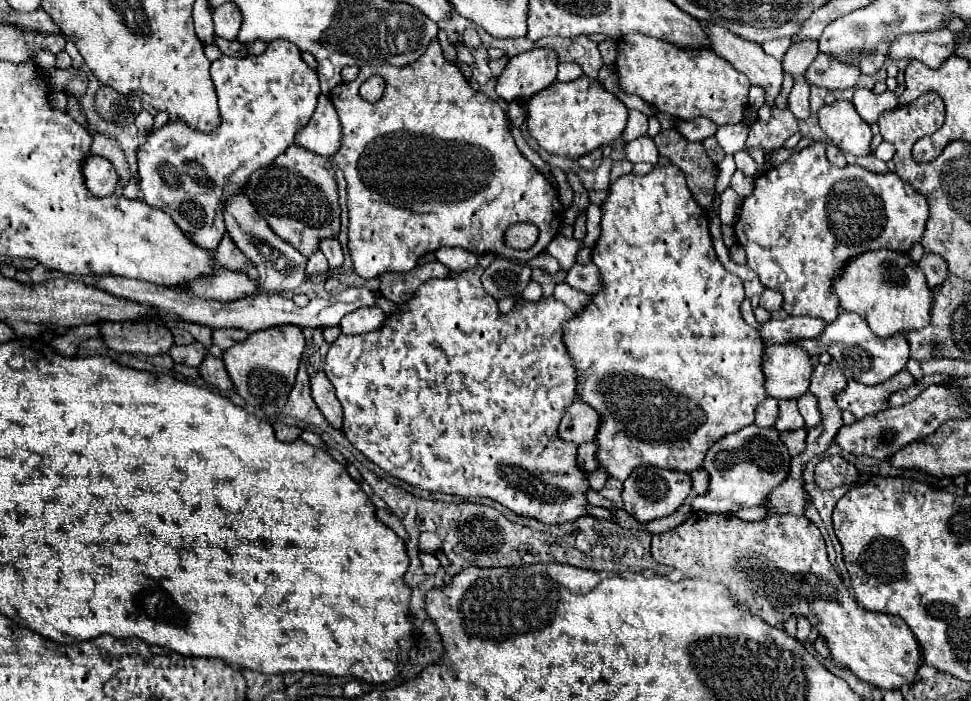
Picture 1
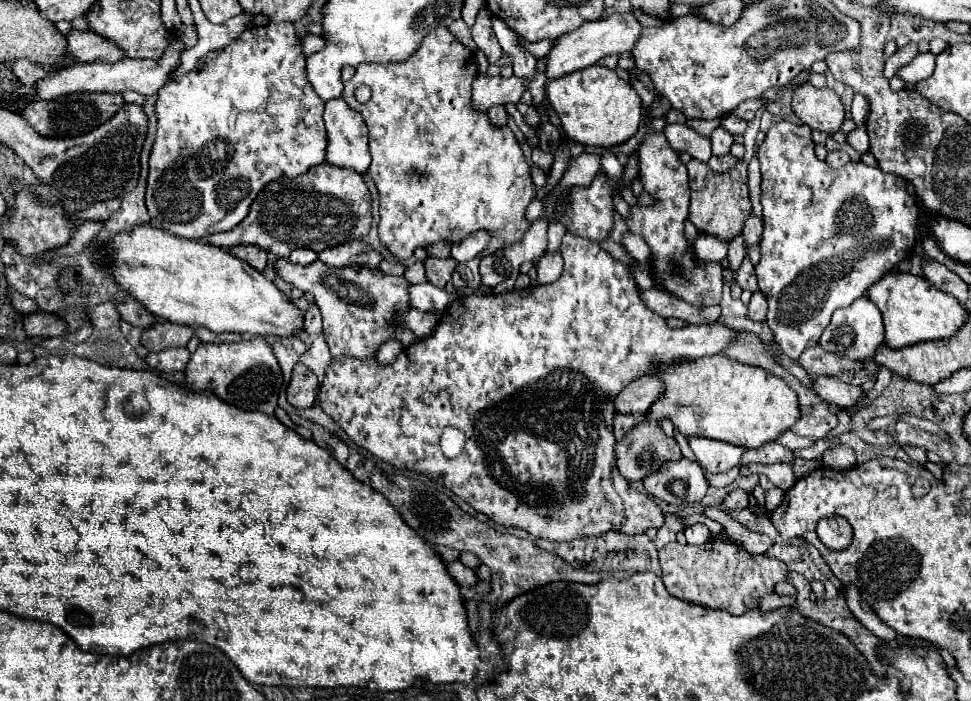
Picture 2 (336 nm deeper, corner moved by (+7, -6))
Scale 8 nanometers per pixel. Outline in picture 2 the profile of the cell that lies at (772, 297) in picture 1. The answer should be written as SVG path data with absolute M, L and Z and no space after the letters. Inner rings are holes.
M753 292L751 302L749 302L747 318L755 320L755 322L763 322L765 314L767 314L767 300L765 300L765 296L761 292Z

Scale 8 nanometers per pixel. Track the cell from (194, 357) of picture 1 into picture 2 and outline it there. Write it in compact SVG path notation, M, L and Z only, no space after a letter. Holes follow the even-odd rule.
M155 322L151 328L147 328L141 336L141 344L149 352L161 352L167 348L179 348L187 346L191 340L195 328L193 326L183 326L183 324L173 324L173 322Z

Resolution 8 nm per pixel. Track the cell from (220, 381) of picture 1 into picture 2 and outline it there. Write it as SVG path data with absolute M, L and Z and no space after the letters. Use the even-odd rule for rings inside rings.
M169 348L165 352L149 352L145 362L157 372L181 372L189 362L187 348Z

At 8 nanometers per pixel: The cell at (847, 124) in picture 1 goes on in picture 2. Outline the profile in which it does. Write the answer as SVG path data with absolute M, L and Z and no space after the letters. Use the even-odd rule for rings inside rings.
M803 82L793 90L791 108L813 130L837 132L845 118L839 96L831 88L815 88L811 82Z

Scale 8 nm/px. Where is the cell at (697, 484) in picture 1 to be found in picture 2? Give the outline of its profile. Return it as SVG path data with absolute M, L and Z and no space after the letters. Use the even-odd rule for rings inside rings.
M641 420L617 442L617 468L629 482L659 472L663 458L681 458L675 438L665 436L657 420Z

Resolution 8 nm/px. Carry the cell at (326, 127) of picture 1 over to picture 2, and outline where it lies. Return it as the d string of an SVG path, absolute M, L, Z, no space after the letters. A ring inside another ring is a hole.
M337 98L325 104L323 118L329 136L327 162L365 174L371 164L371 154L367 146L367 126L361 114L349 108L343 98Z

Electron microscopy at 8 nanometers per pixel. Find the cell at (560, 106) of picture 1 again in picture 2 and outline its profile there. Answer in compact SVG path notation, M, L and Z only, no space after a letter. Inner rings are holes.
M589 66L553 80L547 86L547 98L553 104L569 138L583 146L619 146L633 138L643 122L643 104L635 88L607 66Z

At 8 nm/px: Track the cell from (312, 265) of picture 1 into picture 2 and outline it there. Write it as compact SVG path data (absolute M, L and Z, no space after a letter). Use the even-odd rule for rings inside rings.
M295 250L291 256L289 256L289 260L293 262L293 264L309 264L309 262L315 262L317 260L317 254L313 254L311 250Z

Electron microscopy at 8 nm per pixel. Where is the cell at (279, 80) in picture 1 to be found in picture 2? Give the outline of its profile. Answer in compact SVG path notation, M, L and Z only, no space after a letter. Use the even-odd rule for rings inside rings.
M269 22L265 26L251 26L245 32L241 32L229 46L217 52L209 52L205 58L199 60L197 68L181 74L177 78L171 78L165 88L159 92L157 100L157 140L151 150L149 158L149 178L147 178L147 210L163 230L189 238L189 240L199 240L205 238L213 232L227 232L229 228L235 228L249 212L249 206L253 204L255 196L265 188L265 184L287 176L287 178L297 178L309 168L323 164L325 162L325 150L327 150L327 132L323 124L323 106L325 102L319 98L319 94L311 88L307 80L307 70L305 70L305 54L301 50L301 38L297 36L295 28L291 22Z

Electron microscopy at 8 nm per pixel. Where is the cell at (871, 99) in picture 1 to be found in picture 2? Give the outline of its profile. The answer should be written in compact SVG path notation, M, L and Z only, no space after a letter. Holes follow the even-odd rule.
M855 94L853 106L851 106L851 114L853 114L853 120L855 120L857 126L863 126L865 124L865 116L869 114L869 102L865 100L865 96Z

